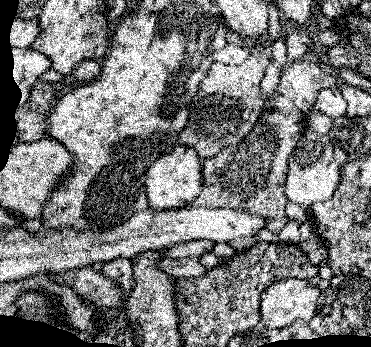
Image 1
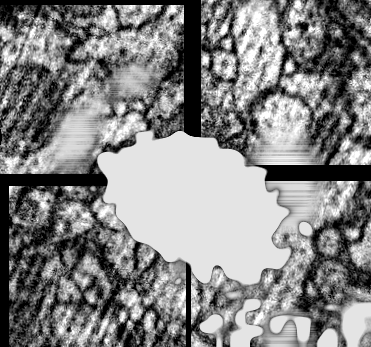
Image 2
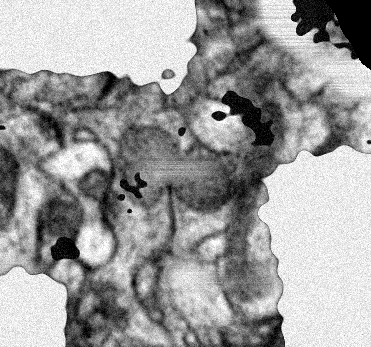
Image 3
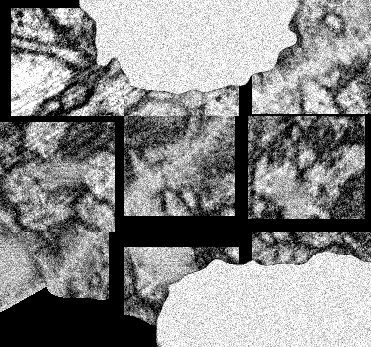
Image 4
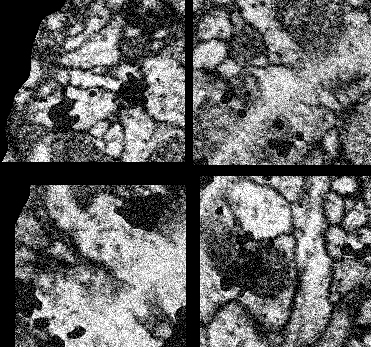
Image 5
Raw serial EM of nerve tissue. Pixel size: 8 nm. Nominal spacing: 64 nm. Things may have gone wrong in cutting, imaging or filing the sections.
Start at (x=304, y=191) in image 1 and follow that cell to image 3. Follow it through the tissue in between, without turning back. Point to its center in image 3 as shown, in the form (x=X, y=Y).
(x=82, y=166)

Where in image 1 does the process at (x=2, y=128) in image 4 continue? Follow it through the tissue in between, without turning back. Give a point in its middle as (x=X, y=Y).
(x=32, y=119)

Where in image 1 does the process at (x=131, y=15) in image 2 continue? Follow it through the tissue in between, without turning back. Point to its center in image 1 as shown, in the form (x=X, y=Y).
(x=287, y=300)

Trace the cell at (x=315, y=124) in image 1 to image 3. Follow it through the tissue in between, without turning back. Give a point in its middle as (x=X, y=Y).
(x=91, y=207)

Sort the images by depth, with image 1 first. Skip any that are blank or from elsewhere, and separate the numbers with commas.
1, 5, 3, 2, 4

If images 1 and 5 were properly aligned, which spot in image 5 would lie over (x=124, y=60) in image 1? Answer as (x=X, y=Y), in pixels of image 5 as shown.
(x=119, y=259)

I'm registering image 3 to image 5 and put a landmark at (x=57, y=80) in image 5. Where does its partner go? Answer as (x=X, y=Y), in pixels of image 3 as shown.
(x=197, y=340)

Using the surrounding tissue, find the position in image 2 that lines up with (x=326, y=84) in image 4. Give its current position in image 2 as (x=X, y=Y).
(x=106, y=232)

